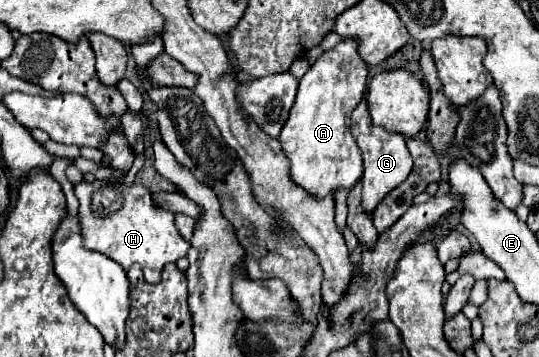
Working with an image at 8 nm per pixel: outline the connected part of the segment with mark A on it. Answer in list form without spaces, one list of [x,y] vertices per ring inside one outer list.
[[[343,40],[333,50],[323,52],[299,80],[297,98],[279,134],[279,142],[291,164],[291,180],[315,198],[335,194],[339,188],[351,190],[363,174],[361,154],[349,132],[349,116],[365,96],[367,76],[367,64],[359,58],[355,42]]]

